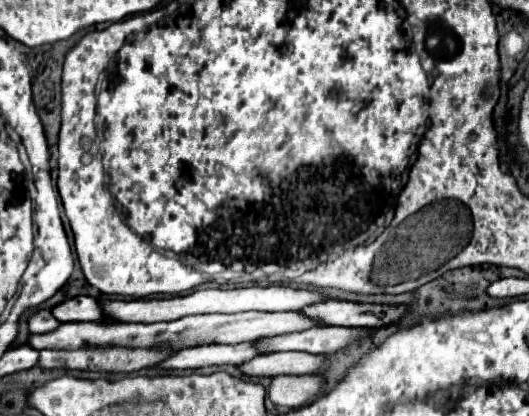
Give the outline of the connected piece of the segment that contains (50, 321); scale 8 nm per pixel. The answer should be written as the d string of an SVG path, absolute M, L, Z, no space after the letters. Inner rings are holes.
M36 310L34 314L30 314L28 318L28 330L42 334L42 332L50 332L58 326L60 322L50 314L50 310Z

